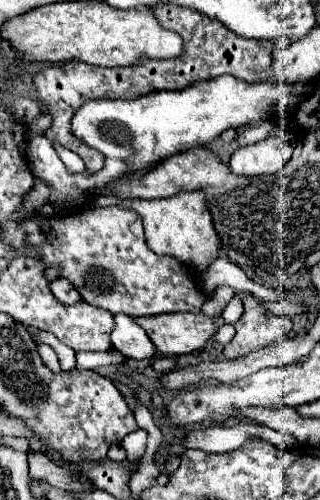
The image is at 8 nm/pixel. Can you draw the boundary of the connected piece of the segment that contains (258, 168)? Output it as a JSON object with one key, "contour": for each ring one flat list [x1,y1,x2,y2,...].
{"contour":[[273,136,257,144,237,148,231,156,231,172,237,176,265,176,279,172,295,150,295,136]]}

